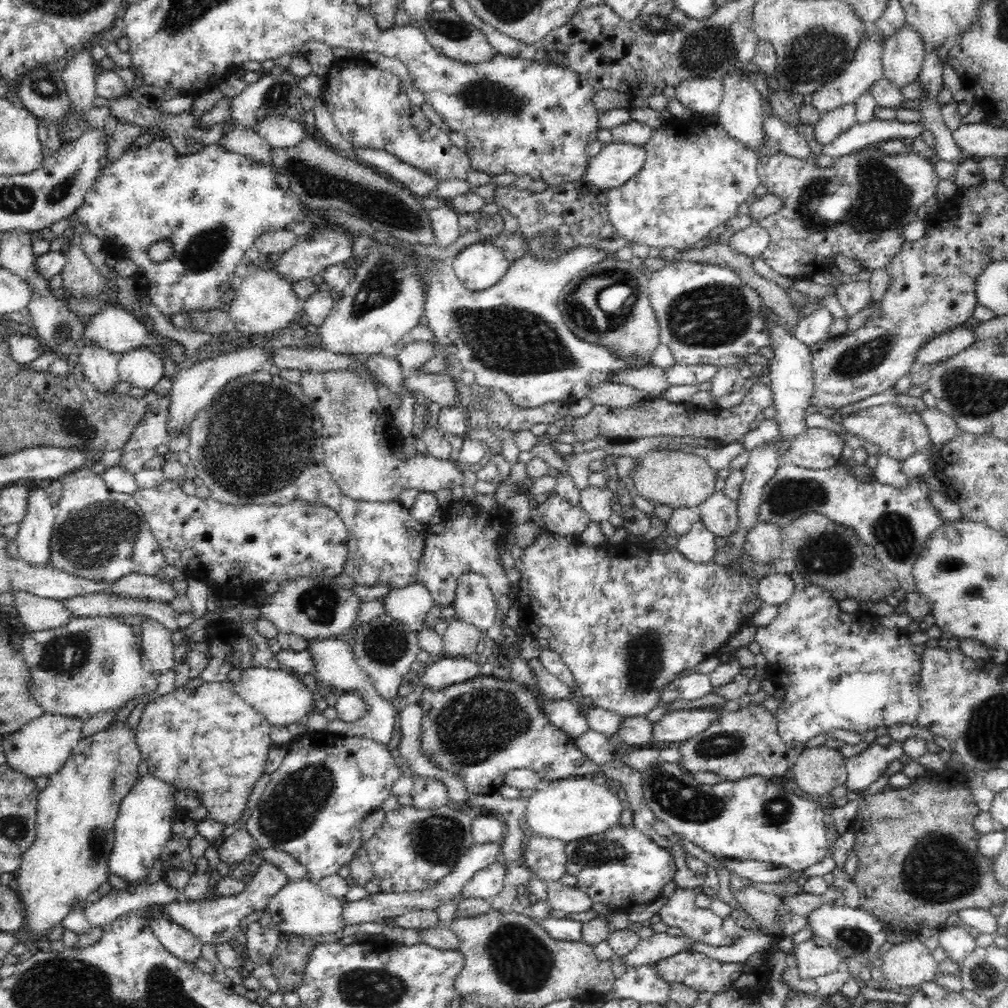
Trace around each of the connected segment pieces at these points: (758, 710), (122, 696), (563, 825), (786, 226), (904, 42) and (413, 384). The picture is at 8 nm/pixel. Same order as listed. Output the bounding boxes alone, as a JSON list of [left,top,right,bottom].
[[679,702,800,786],[22,615,158,720],[523,776,624,844],[758,146,939,276],[882,25,926,89],[405,373,458,407]]

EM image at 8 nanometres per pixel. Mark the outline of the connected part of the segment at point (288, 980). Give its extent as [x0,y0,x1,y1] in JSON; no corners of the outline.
[269,934,315,992]

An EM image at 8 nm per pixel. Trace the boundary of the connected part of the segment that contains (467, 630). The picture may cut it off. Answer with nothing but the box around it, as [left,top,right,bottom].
[443,618,480,658]

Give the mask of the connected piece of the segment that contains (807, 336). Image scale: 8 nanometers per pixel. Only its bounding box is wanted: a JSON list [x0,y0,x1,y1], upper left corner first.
[793,306,832,346]

